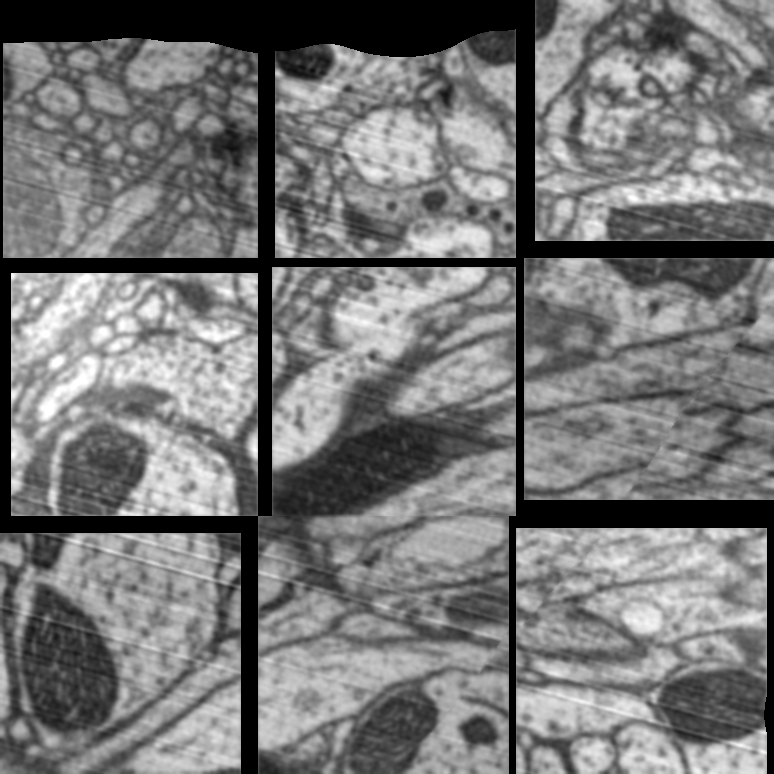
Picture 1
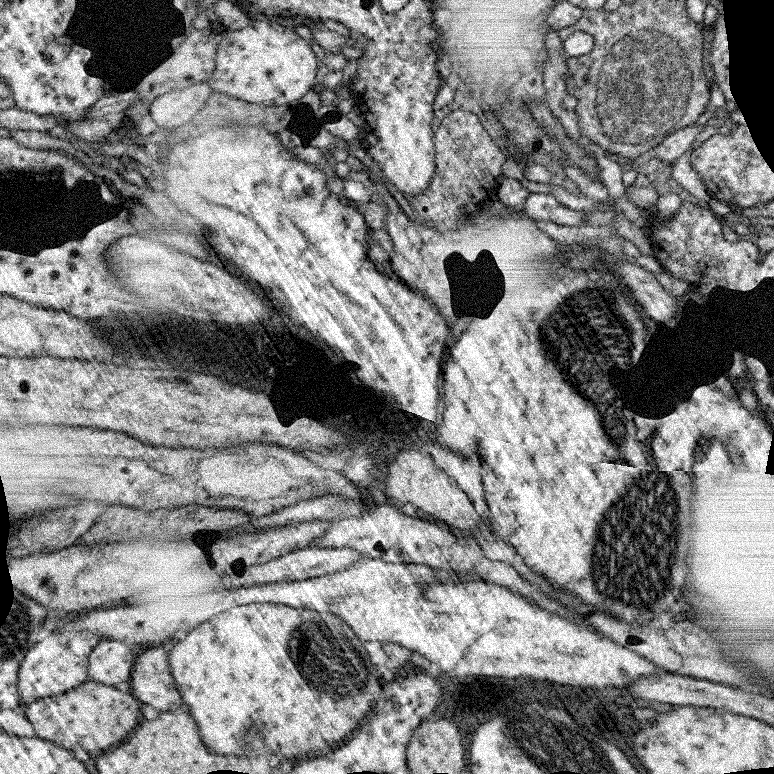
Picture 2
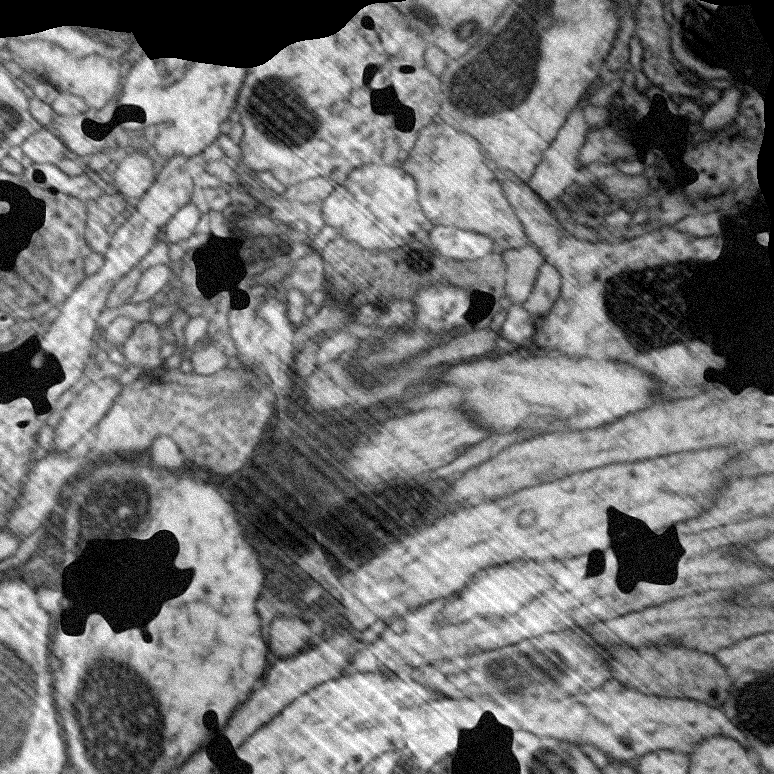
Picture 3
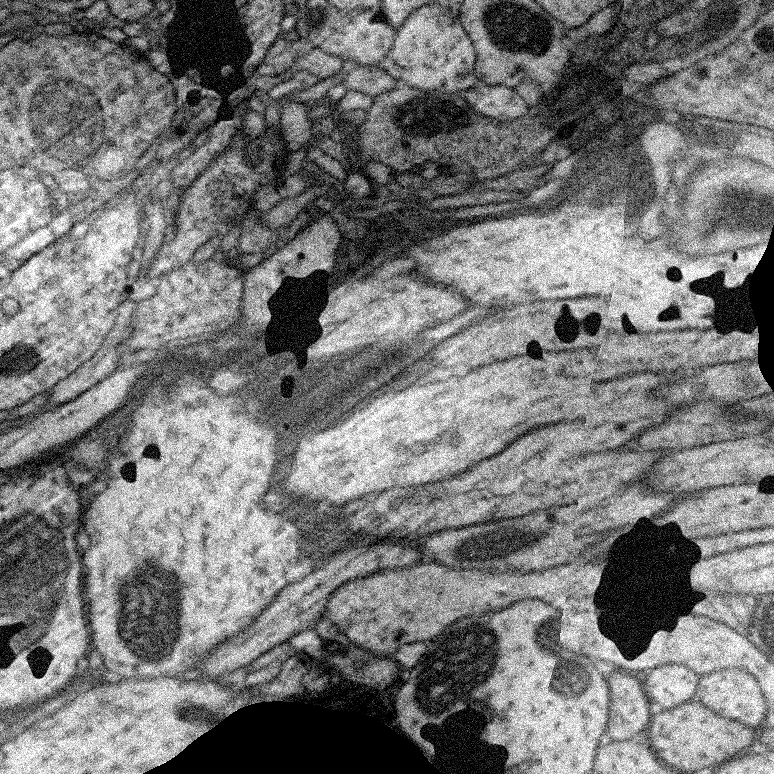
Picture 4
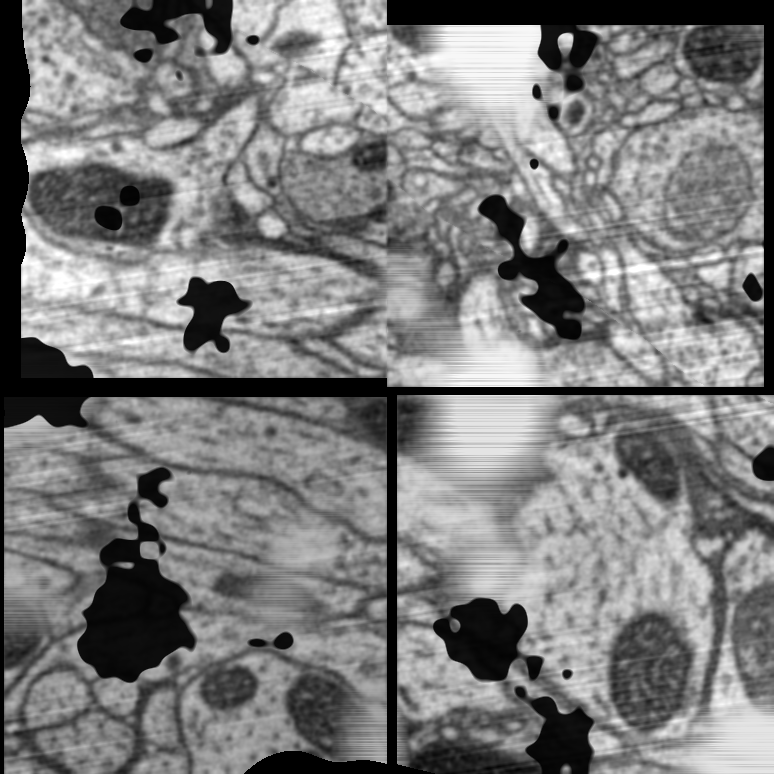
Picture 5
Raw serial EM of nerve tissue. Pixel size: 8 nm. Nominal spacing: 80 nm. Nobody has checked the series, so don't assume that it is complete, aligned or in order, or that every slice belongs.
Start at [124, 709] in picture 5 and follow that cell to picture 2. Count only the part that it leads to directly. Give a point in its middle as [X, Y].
[112, 664]

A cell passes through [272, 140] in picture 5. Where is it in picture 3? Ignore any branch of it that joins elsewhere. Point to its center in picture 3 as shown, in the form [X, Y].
[520, 264]

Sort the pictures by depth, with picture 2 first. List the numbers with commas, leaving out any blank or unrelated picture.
2, 1, 3, 5, 4

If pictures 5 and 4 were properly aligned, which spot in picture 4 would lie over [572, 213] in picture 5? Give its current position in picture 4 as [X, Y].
[202, 143]

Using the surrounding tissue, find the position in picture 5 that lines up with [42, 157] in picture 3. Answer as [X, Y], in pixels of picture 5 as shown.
[665, 91]

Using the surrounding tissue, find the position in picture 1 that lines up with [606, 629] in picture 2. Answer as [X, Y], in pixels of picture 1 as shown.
[106, 736]

